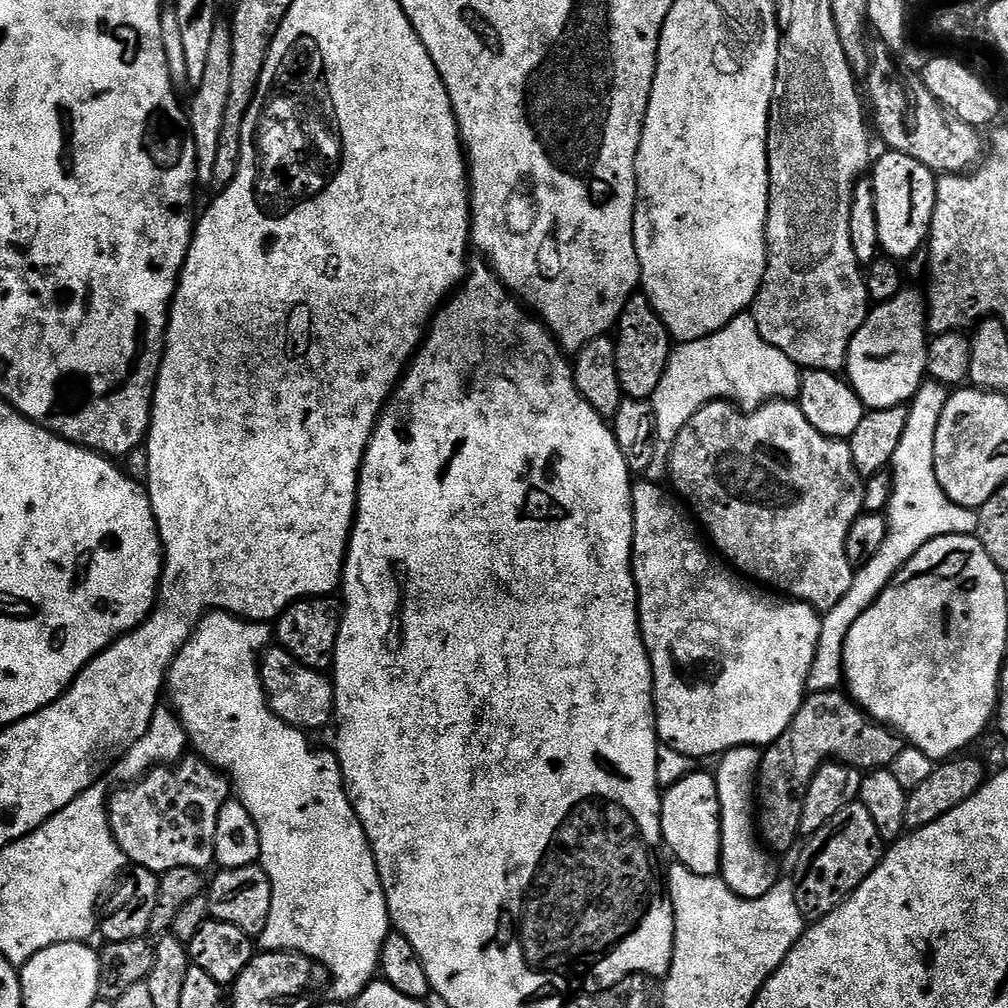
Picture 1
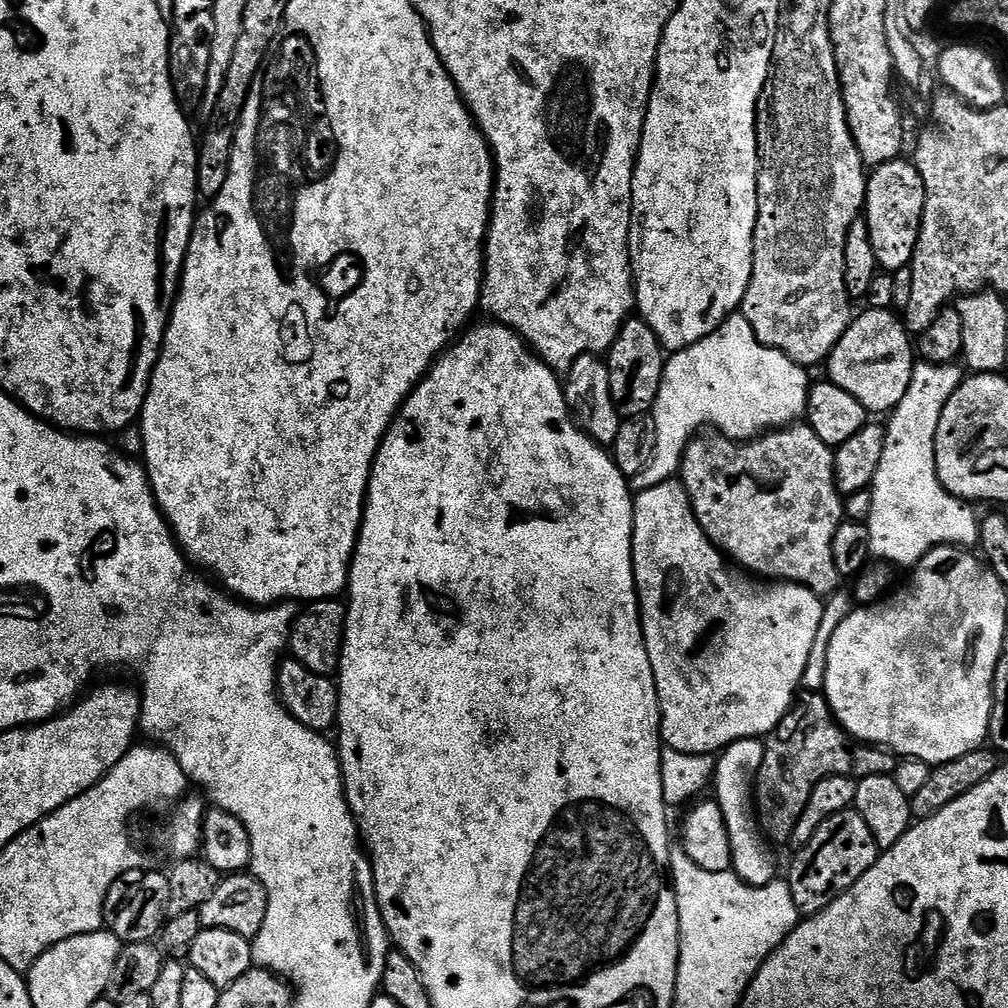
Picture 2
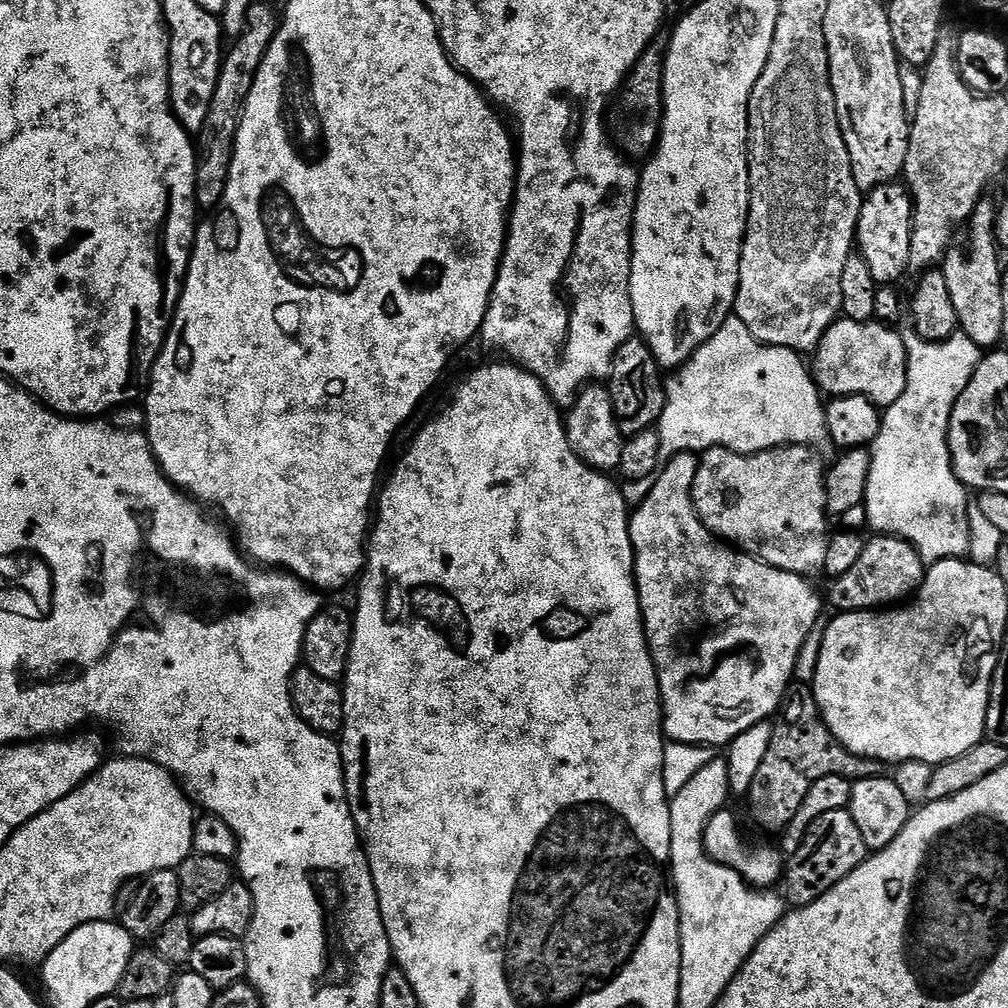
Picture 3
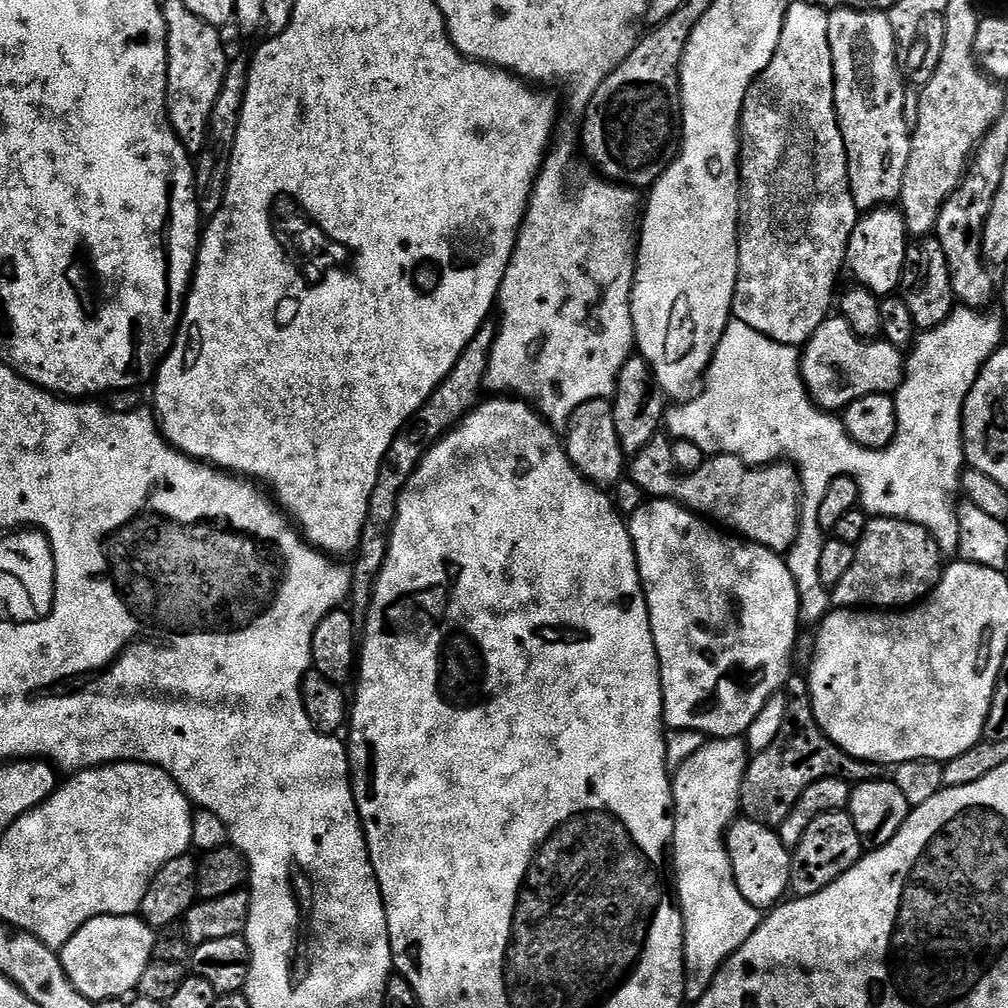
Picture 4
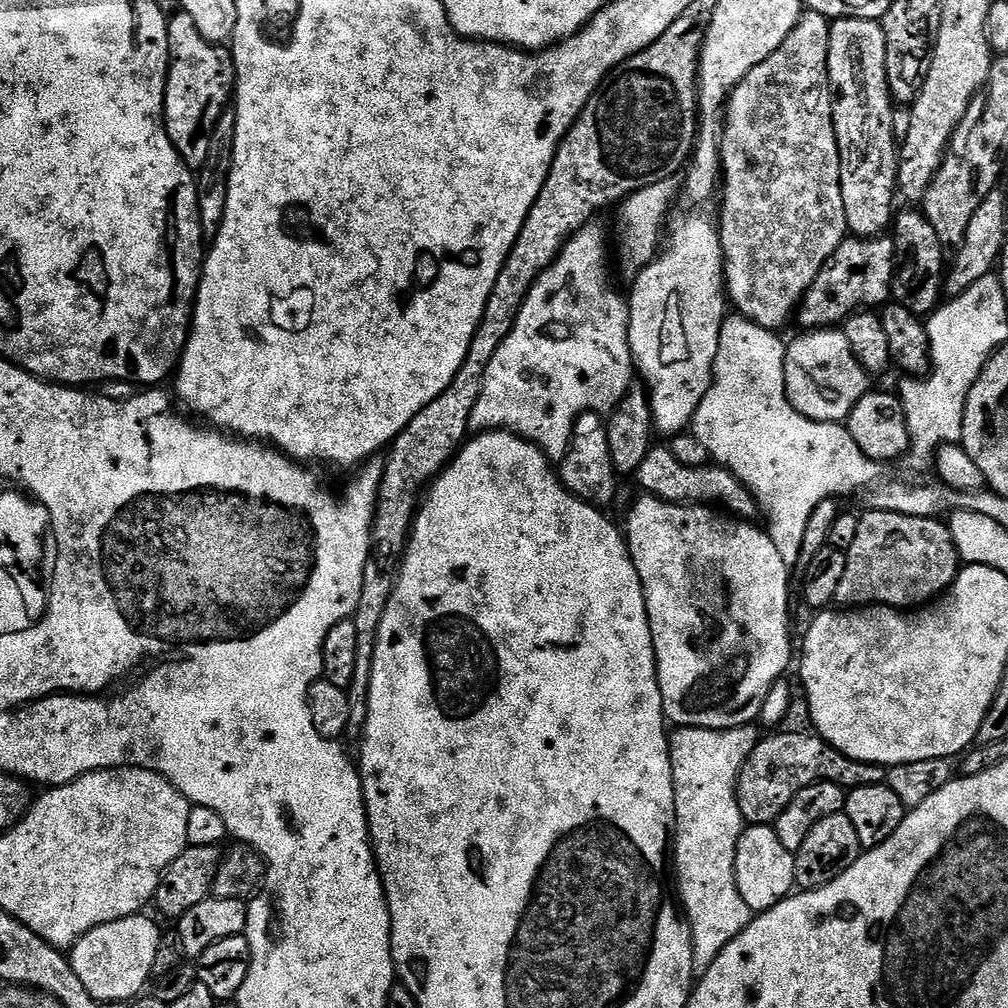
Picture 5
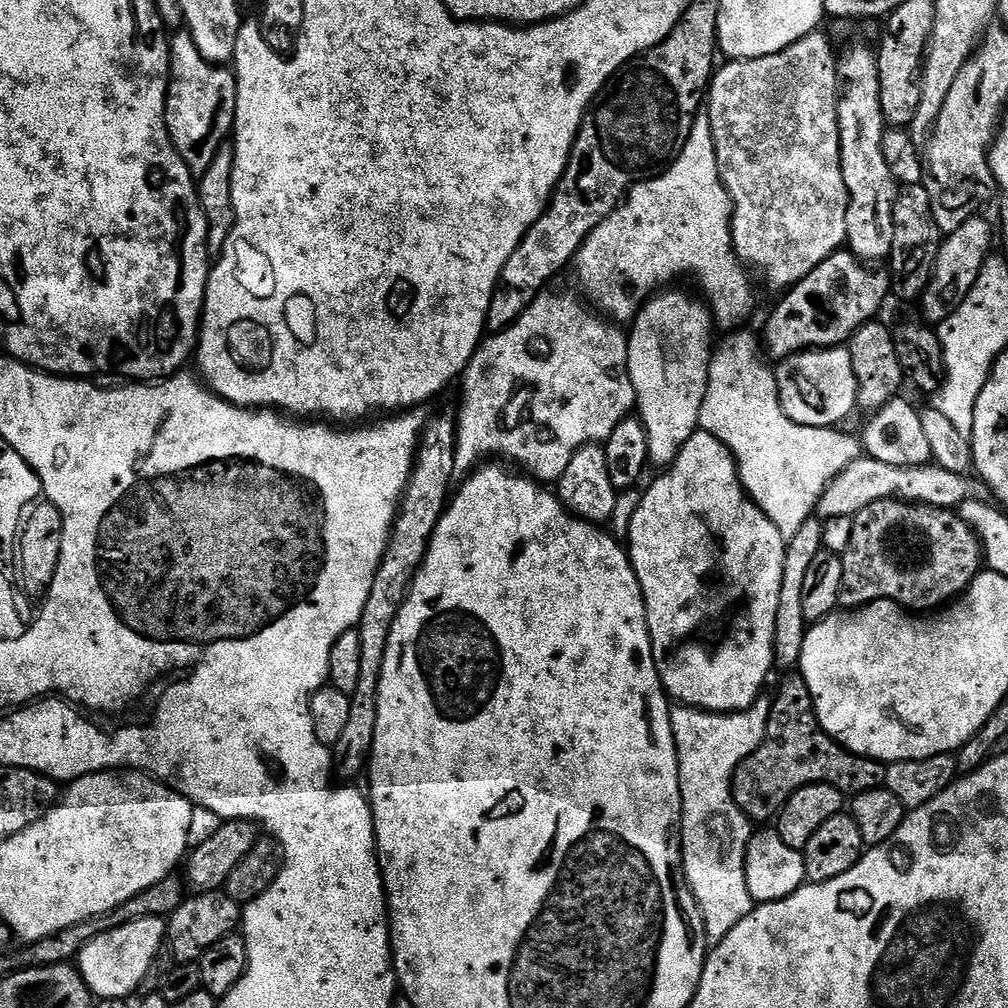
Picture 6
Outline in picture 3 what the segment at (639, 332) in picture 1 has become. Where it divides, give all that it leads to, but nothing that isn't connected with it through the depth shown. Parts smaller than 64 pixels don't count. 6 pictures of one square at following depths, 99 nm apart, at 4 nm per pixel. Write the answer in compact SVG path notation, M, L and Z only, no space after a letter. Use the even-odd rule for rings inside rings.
M633 338L622 342L616 351L616 359L612 361L612 374L606 381L608 393L612 395L614 414L618 422L618 430L624 437L642 434L642 430L656 428L664 409L665 381L660 380L662 369L656 363L650 346L642 338Z

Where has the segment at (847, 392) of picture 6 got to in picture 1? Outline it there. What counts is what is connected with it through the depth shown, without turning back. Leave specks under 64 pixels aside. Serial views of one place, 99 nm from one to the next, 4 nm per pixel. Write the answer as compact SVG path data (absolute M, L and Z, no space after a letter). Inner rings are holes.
M901 290L894 299L875 305L854 334L848 347L846 379L865 409L899 408L925 383L927 353L925 297Z

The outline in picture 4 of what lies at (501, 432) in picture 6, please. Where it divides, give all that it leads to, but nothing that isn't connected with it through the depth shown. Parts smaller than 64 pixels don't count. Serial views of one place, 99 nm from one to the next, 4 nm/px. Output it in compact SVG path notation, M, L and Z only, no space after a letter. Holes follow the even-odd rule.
M558 144L545 156L536 184L532 187L532 197L528 199L528 213L524 216L524 225L520 227L520 236L516 240L512 261L500 287L498 297L498 312L501 312L500 324L498 323L496 341L490 354L486 384L489 389L493 388L493 393L507 394L512 398L528 401L553 428L560 430L571 420L578 406L591 400L606 400L615 396L616 383L622 366L626 366L626 362L634 354L636 331L632 317L632 287L636 273L638 213L642 208L642 200L641 197L640 200L636 197L639 196L637 189L622 184L613 184L611 180L605 180L596 174L592 174L589 180L580 180L577 184L572 184L572 171L576 168L576 156L572 153L570 145Z

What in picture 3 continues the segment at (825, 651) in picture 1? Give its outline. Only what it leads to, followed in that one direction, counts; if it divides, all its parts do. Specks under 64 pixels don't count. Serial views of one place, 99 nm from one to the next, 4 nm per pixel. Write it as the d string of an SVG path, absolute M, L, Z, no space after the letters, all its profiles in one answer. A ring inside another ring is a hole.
M911 330L905 331L903 338L908 355L906 390L898 402L887 405L880 422L880 432L870 445L872 465L863 506L868 512L868 528L873 533L901 536L916 547L925 565L931 566L939 560L955 560L968 555L970 492L952 469L948 427L950 414L962 390L966 390L966 386L970 386L970 378L974 378L974 370L982 359L982 350L959 330L949 340L937 344L926 342L926 338Z

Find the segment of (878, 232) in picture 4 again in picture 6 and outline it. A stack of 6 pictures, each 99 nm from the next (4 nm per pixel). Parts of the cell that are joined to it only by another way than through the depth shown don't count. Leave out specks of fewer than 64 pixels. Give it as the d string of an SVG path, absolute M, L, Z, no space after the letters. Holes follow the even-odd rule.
M841 250L810 270L806 278L781 295L784 297L780 305L769 314L762 335L763 351L779 362L800 352L847 345L863 324L881 315L880 307L890 300L892 282L889 273L871 272L868 268L871 267L851 250Z

